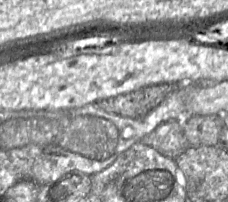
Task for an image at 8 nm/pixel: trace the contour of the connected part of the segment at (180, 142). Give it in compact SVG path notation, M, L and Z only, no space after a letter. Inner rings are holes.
M175 120L160 124L140 142L171 159L176 159L189 147L182 121Z

